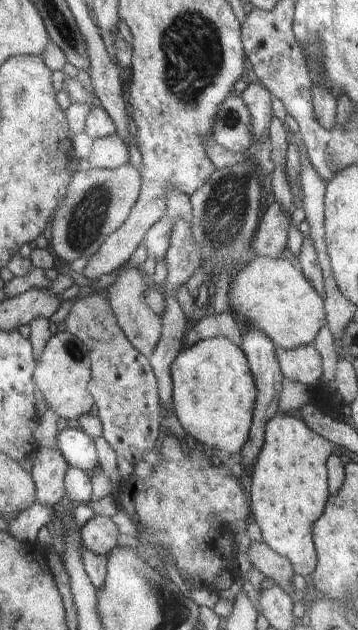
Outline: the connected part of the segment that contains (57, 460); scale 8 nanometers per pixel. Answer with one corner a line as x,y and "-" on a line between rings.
48,446
38,447
31,460
37,502
46,508
53,508
56,504
64,505
68,500
65,478
70,464
62,452

